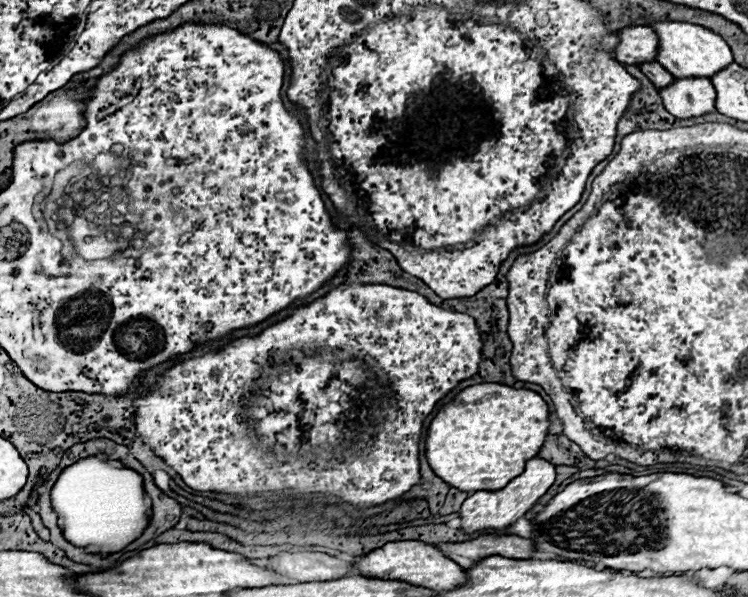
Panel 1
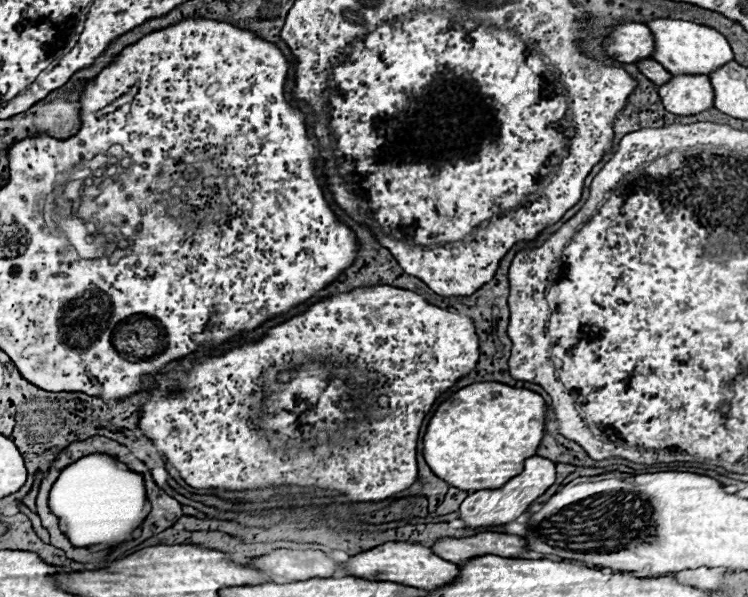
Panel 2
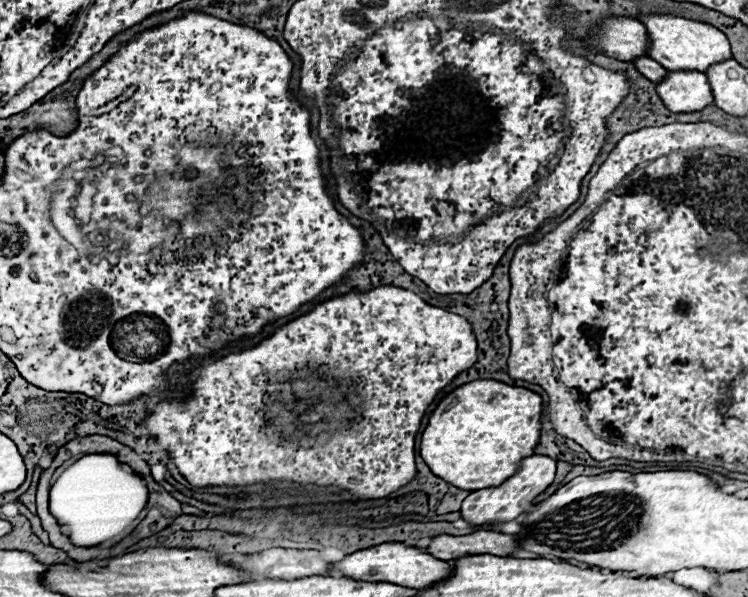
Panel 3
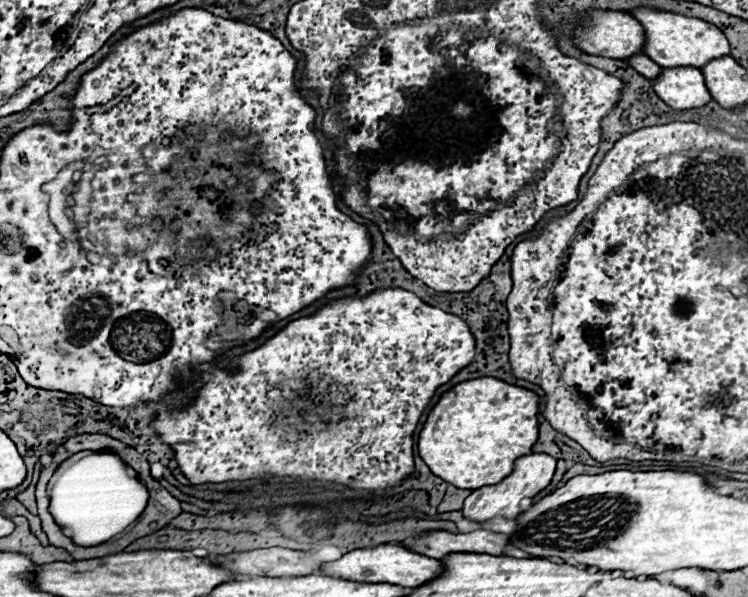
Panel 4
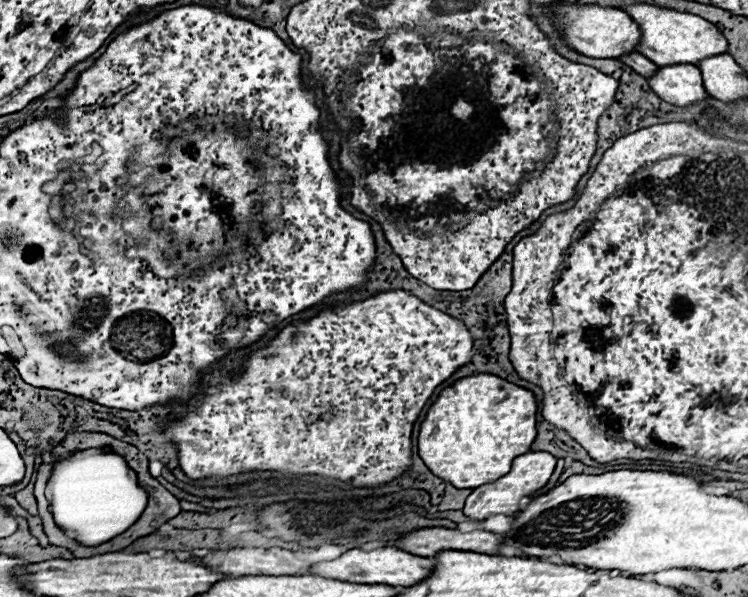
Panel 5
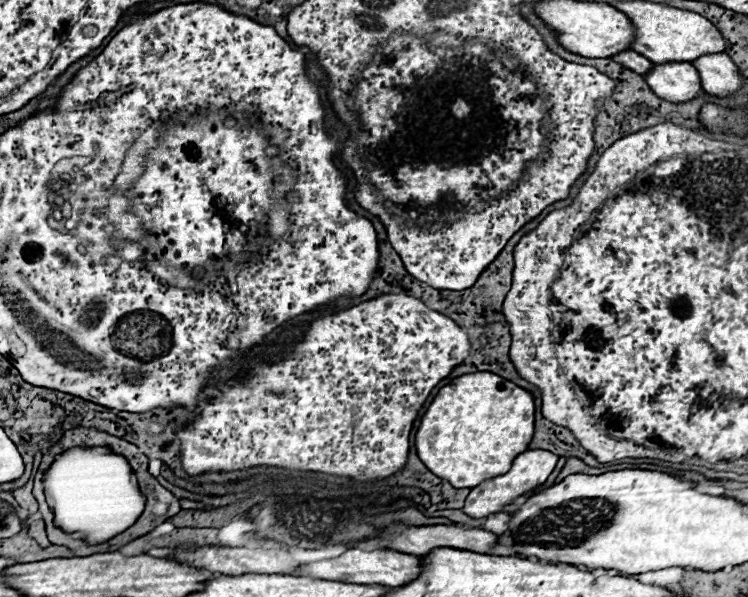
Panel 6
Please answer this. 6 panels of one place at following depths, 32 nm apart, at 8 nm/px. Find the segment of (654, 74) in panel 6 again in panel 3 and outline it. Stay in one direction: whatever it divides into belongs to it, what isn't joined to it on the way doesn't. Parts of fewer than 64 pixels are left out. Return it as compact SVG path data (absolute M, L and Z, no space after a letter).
M692 70L666 72L656 84L656 92L672 112L702 110L714 100L706 76Z

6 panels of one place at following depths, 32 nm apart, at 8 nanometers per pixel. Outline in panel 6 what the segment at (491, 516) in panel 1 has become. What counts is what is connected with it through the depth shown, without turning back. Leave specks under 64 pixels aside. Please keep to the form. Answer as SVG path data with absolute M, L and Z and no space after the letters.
M526 450L520 456L516 456L512 468L506 474L488 478L484 482L480 482L478 486L474 486L470 490L470 494L466 496L466 506L462 508L468 516L472 518L484 518L488 514L496 514L496 512L512 512L514 508L506 508L510 504L514 504L514 500L526 492L532 492L534 488L542 486L548 478L548 474L554 470L558 462L558 456L548 452L548 450Z

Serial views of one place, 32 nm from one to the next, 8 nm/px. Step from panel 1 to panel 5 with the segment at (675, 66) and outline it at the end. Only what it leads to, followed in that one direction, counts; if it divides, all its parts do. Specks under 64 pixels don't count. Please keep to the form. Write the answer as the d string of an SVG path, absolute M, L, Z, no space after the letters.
M630 4L622 6L622 10L636 20L640 28L640 42L636 44L636 52L648 56L654 64L698 64L704 60L704 56L718 56L728 52L728 42L724 40L722 32L710 24L708 20L688 14L688 12L678 12L672 8L662 8L654 4Z

